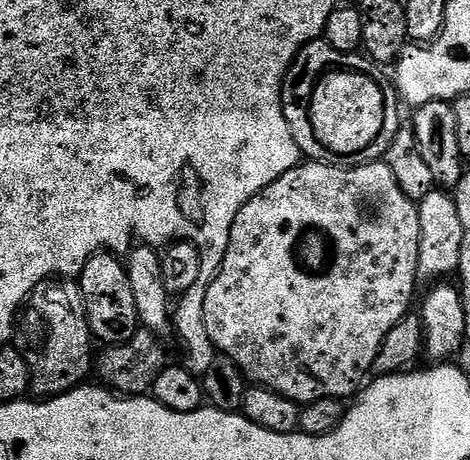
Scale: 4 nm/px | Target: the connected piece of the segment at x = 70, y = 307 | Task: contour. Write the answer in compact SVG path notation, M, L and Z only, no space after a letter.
M49 280L40 283L32 291L30 306L36 309L37 316L48 325L40 347L32 351L29 349L26 354L32 373L31 393L37 399L47 400L87 383L88 373L91 375L94 370L94 339L92 329L88 327L88 309L80 291L79 281Z

